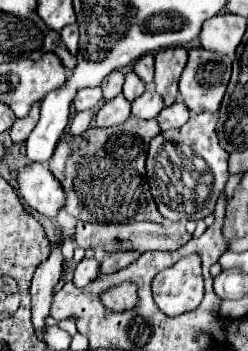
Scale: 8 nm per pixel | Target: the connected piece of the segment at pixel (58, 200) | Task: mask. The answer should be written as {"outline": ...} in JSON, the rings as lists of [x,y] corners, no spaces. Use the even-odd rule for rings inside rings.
{"outline":[[[31,162],[17,170],[17,192],[33,212],[49,220],[55,220],[65,206],[63,186],[41,162]]]}

